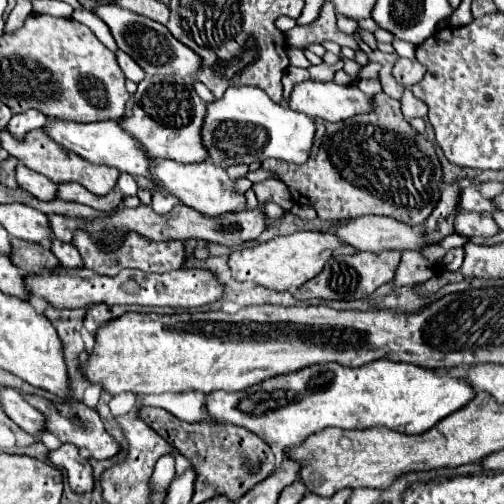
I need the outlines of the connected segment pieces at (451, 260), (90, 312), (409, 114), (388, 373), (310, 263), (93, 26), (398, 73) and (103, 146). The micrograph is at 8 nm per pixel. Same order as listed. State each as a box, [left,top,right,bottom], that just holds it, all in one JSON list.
[[444,247,464,271],[84,303,112,335],[402,101,428,119],[206,359,472,449],[230,231,346,291],[72,9,118,51],[392,59,424,85],[44,119,148,177]]

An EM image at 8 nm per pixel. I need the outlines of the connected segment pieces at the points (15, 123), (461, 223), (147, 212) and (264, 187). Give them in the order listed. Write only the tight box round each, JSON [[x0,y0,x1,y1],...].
[[8,109,46,139],[454,213,500,239],[48,203,266,247],[252,179,292,209]]

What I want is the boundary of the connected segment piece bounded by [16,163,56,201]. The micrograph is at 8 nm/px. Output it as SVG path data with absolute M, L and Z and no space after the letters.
M22 163L16 165L16 181L22 189L26 189L28 193L32 193L34 197L38 197L42 201L50 201L56 195L56 183L52 183L48 177L28 169Z

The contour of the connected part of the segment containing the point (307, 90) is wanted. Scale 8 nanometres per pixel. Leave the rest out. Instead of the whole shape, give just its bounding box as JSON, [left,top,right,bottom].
[288,81,370,121]

